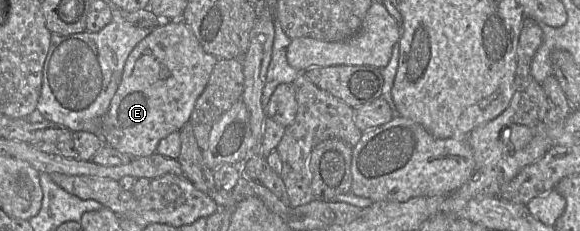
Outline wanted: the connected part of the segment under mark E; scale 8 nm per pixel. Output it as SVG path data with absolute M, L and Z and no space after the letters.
M159 19L159 25L135 46L125 62L120 84L102 118L103 145L134 158L155 153L163 138L180 131L190 121L196 100L204 91L217 61L216 56L204 51L182 19Z

